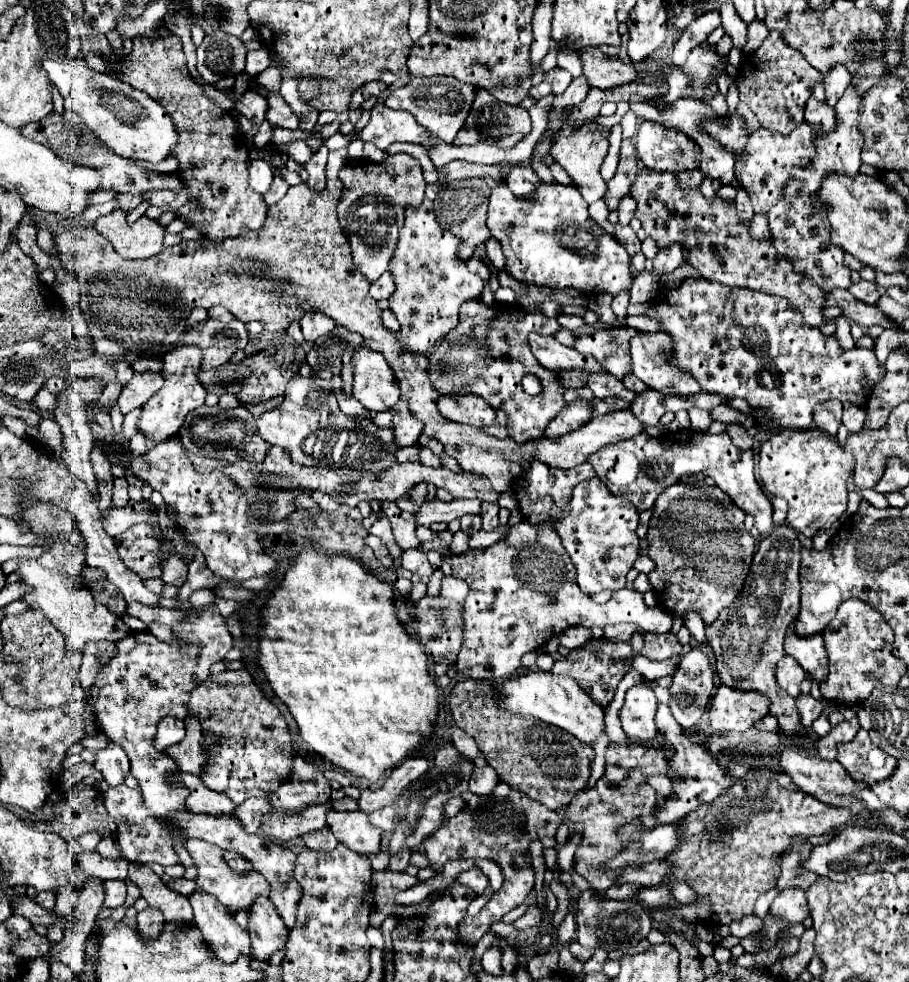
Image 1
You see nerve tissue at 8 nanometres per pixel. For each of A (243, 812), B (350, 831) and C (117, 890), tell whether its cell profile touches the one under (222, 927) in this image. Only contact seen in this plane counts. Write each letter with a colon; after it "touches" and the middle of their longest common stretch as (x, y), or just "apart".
A: apart
B: apart
C: apart

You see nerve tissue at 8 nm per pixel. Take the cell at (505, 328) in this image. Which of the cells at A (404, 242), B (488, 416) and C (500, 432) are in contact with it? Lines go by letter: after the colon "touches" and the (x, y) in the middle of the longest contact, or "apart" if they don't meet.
A: touches (455, 325)
B: touches (473, 394)
C: touches (506, 420)

